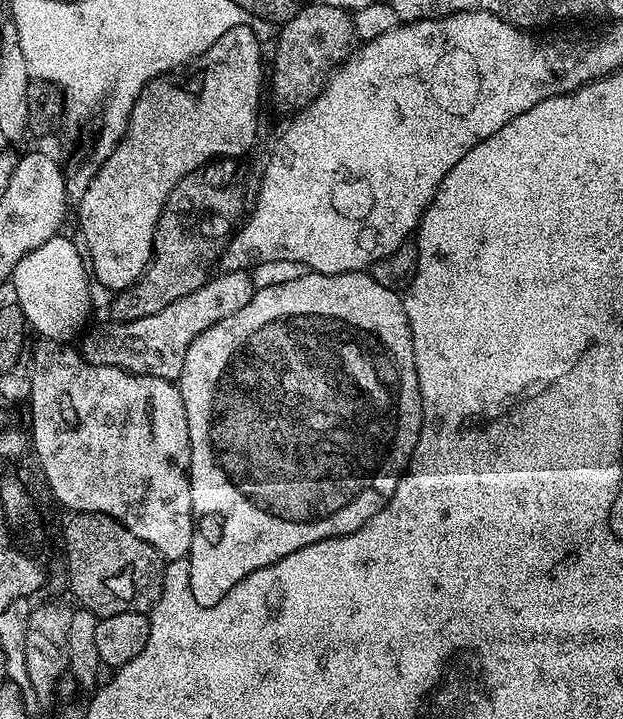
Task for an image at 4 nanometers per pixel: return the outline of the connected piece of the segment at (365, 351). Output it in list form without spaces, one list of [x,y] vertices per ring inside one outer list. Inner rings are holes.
[[[309,271],[302,278],[296,279],[295,282],[286,282],[283,286],[266,286],[255,289],[250,302],[246,302],[246,306],[242,306],[242,310],[238,310],[238,314],[230,314],[230,318],[222,318],[222,322],[210,326],[210,330],[206,330],[198,338],[192,340],[190,350],[186,350],[186,362],[182,366],[178,387],[182,394],[182,402],[186,406],[186,422],[190,430],[188,477],[190,478],[194,538],[186,557],[188,561],[188,593],[192,595],[194,602],[198,602],[198,606],[206,606],[207,608],[222,602],[222,598],[226,598],[226,594],[230,594],[230,590],[234,590],[234,586],[238,586],[238,582],[242,582],[242,578],[246,578],[246,574],[250,574],[254,570],[262,570],[262,566],[270,566],[274,562],[286,558],[286,554],[294,554],[294,550],[302,550],[302,546],[310,546],[314,542],[329,540],[335,536],[345,536],[362,526],[366,526],[366,522],[370,522],[370,518],[374,518],[374,514],[378,514],[378,510],[382,510],[390,502],[401,476],[404,475],[404,469],[408,467],[410,458],[414,454],[414,446],[418,442],[418,434],[422,430],[422,422],[424,421],[422,394],[418,386],[418,370],[414,362],[414,342],[410,334],[410,322],[406,318],[401,293],[386,290],[386,286],[374,282],[374,278],[367,271],[343,272],[342,274],[322,274],[321,272]]]

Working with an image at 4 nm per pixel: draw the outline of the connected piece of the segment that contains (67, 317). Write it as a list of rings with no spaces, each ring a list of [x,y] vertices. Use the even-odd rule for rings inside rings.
[[[58,234],[42,242],[38,250],[30,250],[12,271],[10,287],[16,291],[14,303],[27,318],[29,329],[48,342],[71,341],[68,339],[87,322],[88,312],[93,311],[88,289],[90,272],[78,244],[77,248],[74,241]]]

